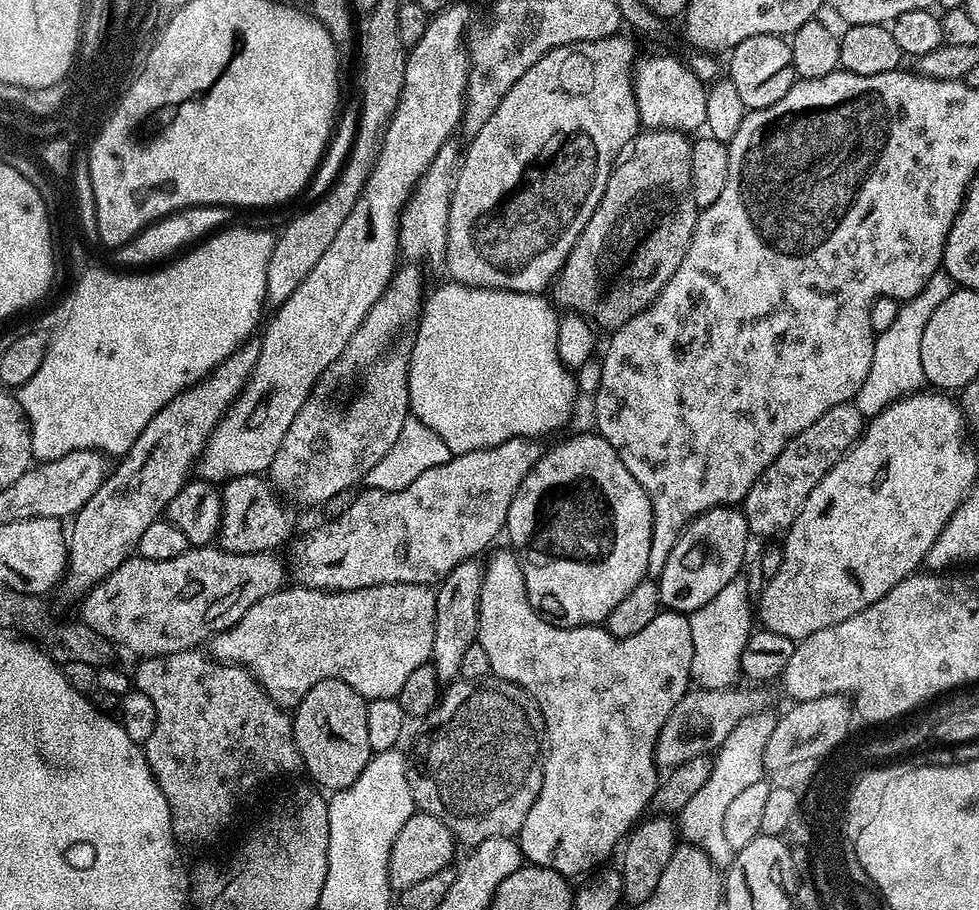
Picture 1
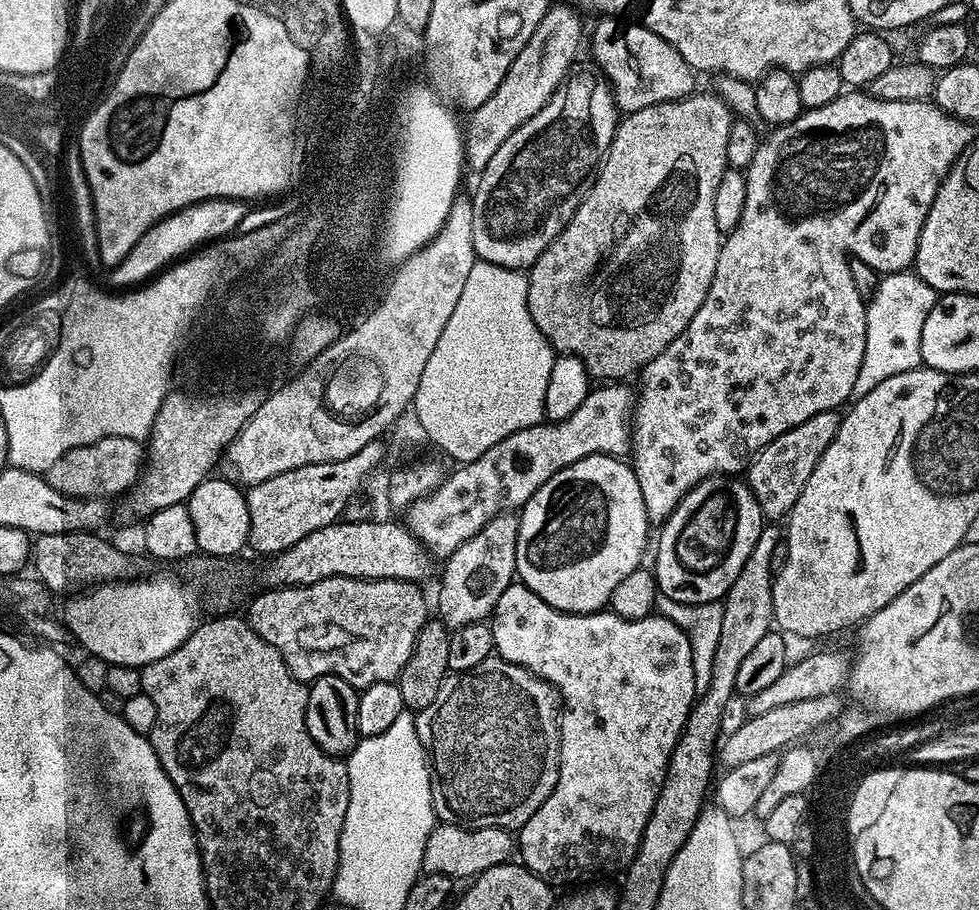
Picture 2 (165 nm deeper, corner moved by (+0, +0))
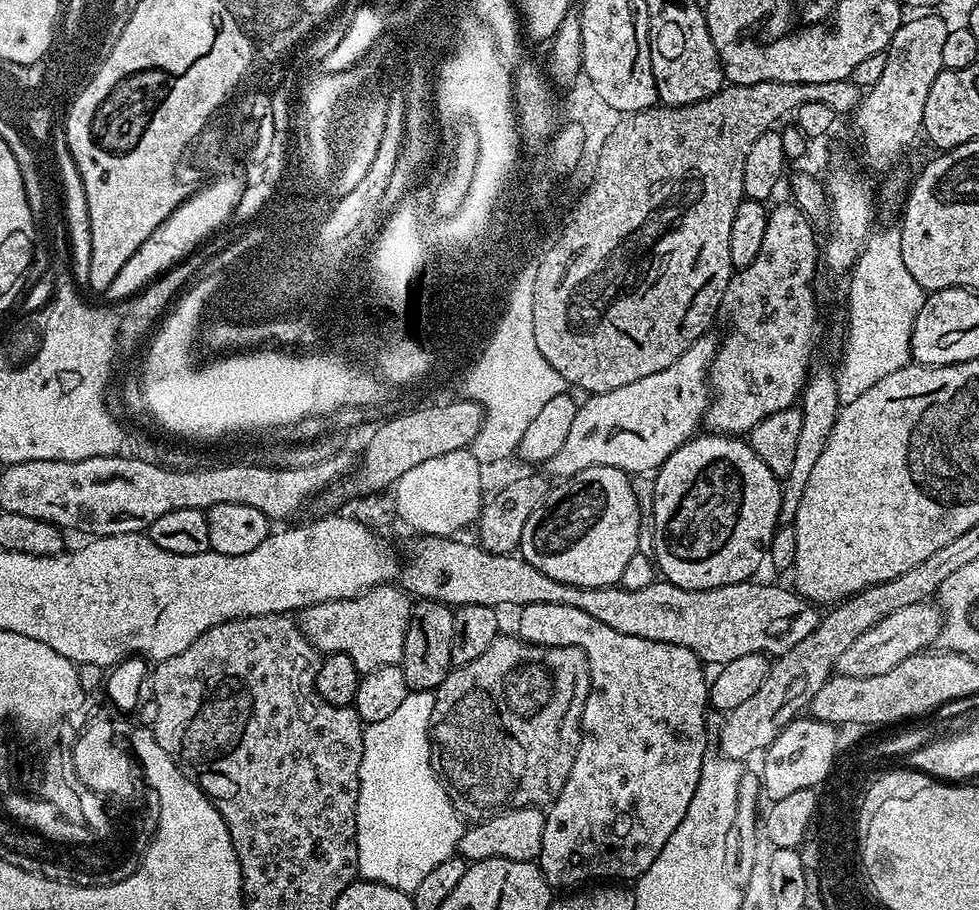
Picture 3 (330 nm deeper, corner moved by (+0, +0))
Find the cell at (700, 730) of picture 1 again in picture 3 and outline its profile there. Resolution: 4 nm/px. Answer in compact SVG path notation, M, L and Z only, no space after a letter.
M935 603L902 606L902 610L894 610L894 614L882 618L878 626L870 626L866 634L861 634L851 646L846 646L846 651L836 659L836 672L850 678L871 678L885 674L903 659L931 649L940 639L941 623L942 613Z

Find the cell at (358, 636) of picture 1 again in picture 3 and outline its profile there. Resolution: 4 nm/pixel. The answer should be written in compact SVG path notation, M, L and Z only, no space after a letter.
M389 582L378 584L354 598L318 602L309 608L301 608L298 623L304 637L317 652L346 654L363 674L387 664L400 663L402 646L406 642L406 626L410 626L412 605L413 601L403 588Z

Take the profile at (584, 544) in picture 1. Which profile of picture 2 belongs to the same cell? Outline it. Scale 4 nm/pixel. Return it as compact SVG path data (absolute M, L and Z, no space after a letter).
M587 456L554 474L550 482L538 486L538 490L525 502L523 508L519 509L518 517L520 525L518 526L517 538L517 562L516 576L519 583L524 584L531 592L538 594L542 602L554 606L559 612L598 612L601 611L611 601L614 594L614 586L626 578L635 568L641 567L644 556L644 547L648 544L648 531L650 525L648 515L646 514L646 502L642 502L642 490L638 486L636 471L632 468L627 459L618 456Z

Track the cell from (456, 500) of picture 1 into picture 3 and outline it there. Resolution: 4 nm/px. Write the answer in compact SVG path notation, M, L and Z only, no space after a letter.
M705 334L698 337L678 358L678 362L670 362L666 370L658 370L658 374L650 374L646 378L638 378L638 382L630 382L630 386L618 386L618 390L606 390L589 395L588 400L577 407L574 423L570 425L570 435L566 443L554 458L546 463L546 468L553 477L567 478L586 470L590 466L614 466L618 470L635 474L659 469L661 464L674 454L687 440L697 435L699 426L705 419L710 399L710 385L708 370L712 367L712 360L716 356L718 347L717 337Z

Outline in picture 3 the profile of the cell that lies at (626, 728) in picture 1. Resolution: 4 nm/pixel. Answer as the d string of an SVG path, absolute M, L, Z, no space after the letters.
M546 602L545 604L525 604L519 609L520 612L520 629L518 629L518 635L521 640L527 640L529 644L541 644L542 646L574 646L575 648L581 648L586 654L588 659L588 669L590 670L590 678L592 679L592 688L588 691L588 701L584 707L584 713L580 719L581 738L580 745L578 746L578 754L574 758L574 766L570 770L570 778L566 778L566 786L562 786L562 790L558 794L558 798L553 800L551 804L547 805L546 815L544 817L544 829L542 830L542 850L538 857L538 863L540 871L548 880L548 883L553 886L559 886L559 884L578 884L574 886L580 886L584 883L583 880L594 880L590 882L632 882L636 877L640 876L650 866L650 862L654 862L654 858L658 858L658 854L662 854L662 846L666 846L666 842L670 838L670 834L674 834L674 830L678 830L678 822L682 822L682 818L686 818L686 810L690 806L690 798L694 798L694 790L698 786L698 778L702 774L702 762L705 756L709 755L710 748L708 748L708 712L710 713L710 705L708 702L708 685L710 683L709 677L704 677L704 671L706 671L705 665L702 661L695 656L689 648L683 648L682 646L674 646L673 644L667 644L666 642L650 642L646 638L634 638L630 634L618 634L618 630L610 630L610 626L604 625L602 622L598 622L598 618L590 618L590 614L584 613L582 610L578 610L575 606L562 606L561 604L555 604L554 602Z

